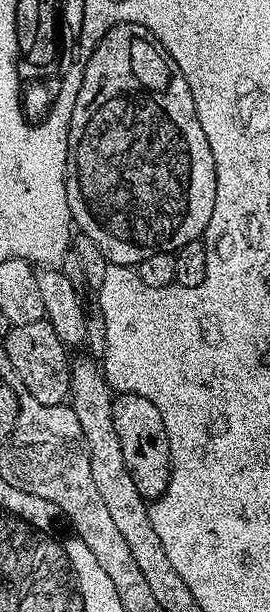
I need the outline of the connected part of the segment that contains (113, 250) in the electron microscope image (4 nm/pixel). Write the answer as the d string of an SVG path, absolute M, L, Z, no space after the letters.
M116 24L95 46L91 58L83 66L83 82L79 86L79 94L75 98L75 110L71 114L69 127L69 145L67 146L67 166L65 167L65 189L67 190L67 206L72 223L79 227L80 235L91 238L95 246L105 255L106 261L113 266L135 266L143 262L143 258L151 258L151 254L160 252L176 253L177 249L187 246L187 242L202 239L207 222L211 222L211 214L215 210L215 158L211 158L211 146L207 146L207 134L203 134L203 126L199 126L199 118L195 114L195 102L191 98L191 86L187 86L187 78L183 78L180 70L169 59L164 46L157 43L153 33L138 24Z

